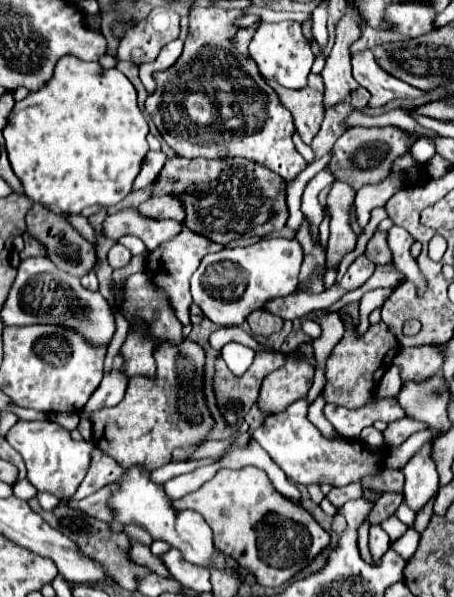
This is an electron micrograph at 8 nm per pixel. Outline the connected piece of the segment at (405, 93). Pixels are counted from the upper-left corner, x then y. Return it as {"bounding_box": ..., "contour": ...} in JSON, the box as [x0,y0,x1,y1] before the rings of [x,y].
{"bounding_box":[351,51,423,107],"contour":[[[361,51],[357,55],[351,57],[351,63],[353,63],[353,77],[355,81],[369,89],[371,91],[371,97],[367,107],[379,107],[379,105],[385,105],[387,101],[393,101],[393,99],[413,99],[413,97],[419,97],[423,95],[421,89],[417,87],[411,87],[403,81],[399,81],[397,77],[389,75],[387,71],[383,71],[377,61],[373,59],[373,53],[371,51]]]}

